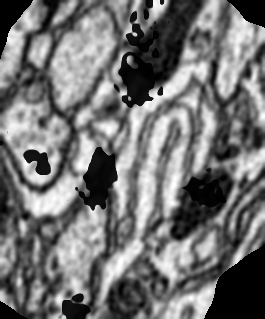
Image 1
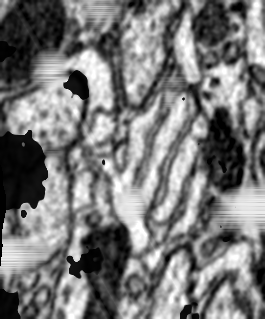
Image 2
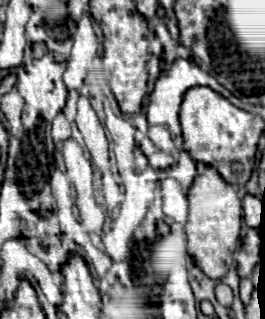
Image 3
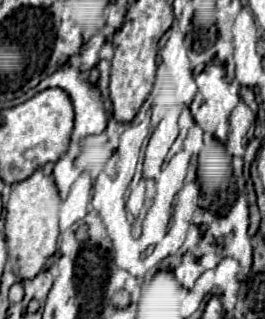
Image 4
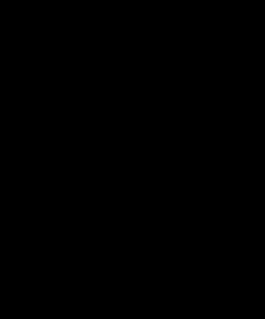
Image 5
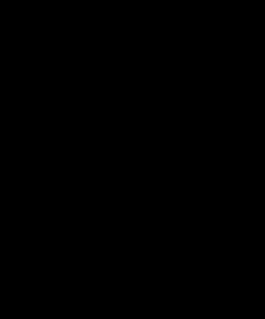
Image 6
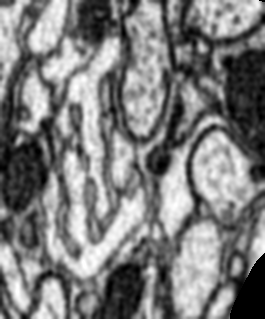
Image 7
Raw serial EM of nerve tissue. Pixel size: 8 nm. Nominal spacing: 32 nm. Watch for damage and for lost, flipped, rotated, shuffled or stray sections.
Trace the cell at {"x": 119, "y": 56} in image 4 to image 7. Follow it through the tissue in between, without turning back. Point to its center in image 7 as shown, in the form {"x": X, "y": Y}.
{"x": 150, "y": 68}

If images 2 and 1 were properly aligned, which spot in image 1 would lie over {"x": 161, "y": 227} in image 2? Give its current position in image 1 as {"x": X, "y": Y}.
{"x": 190, "y": 102}

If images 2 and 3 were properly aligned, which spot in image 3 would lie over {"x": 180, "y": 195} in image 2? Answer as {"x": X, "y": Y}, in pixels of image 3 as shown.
{"x": 77, "y": 197}

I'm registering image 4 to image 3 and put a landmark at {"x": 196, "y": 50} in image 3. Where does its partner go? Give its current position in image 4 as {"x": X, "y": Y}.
{"x": 63, "y": 51}

